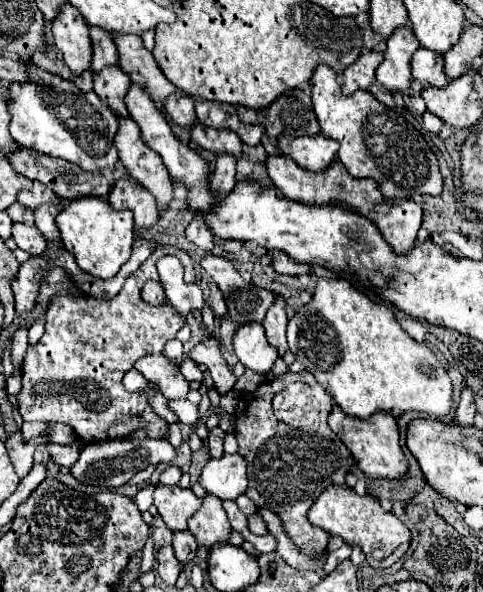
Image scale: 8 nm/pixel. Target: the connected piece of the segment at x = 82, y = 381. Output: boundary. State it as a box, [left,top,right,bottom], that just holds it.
[17,246,195,444]

